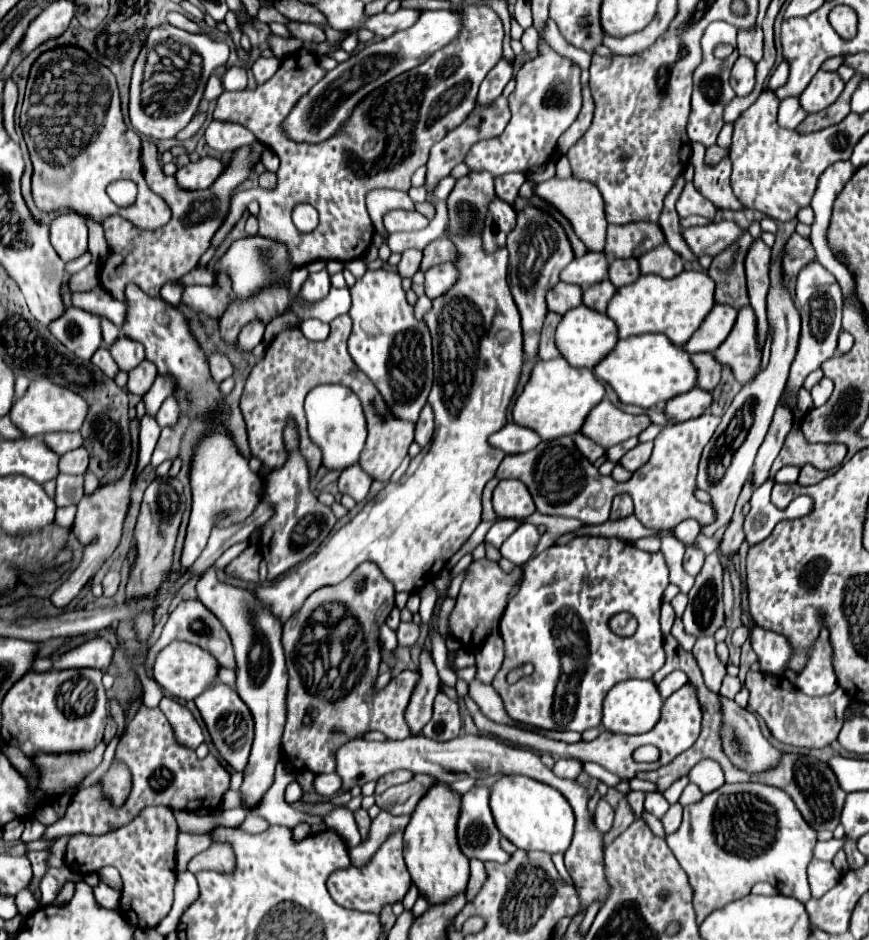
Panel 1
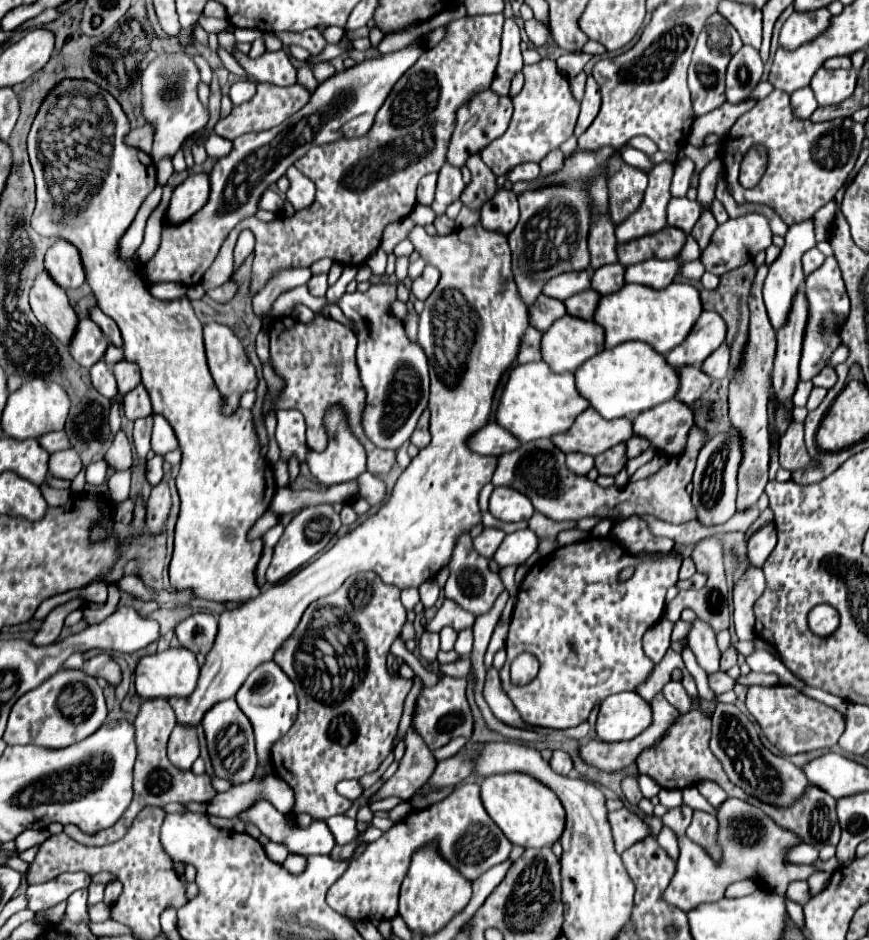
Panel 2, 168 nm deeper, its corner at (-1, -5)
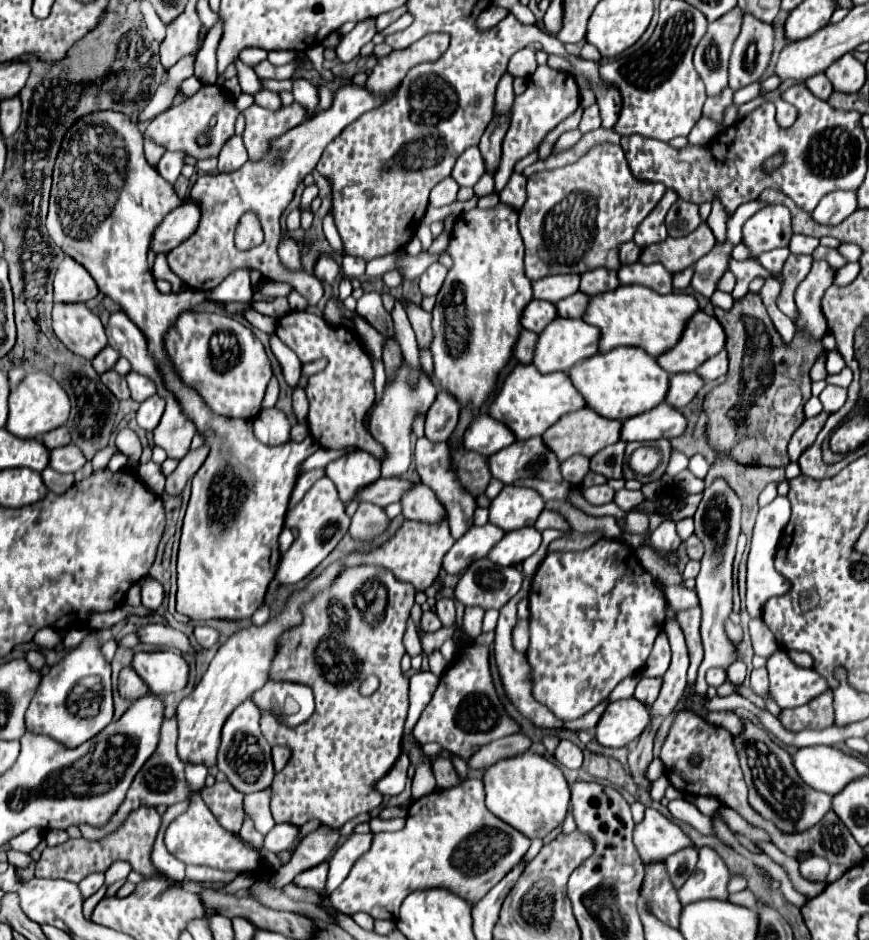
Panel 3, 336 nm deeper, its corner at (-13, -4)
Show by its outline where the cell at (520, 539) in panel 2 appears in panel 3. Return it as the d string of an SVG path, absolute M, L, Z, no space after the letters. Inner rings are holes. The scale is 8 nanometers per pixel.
M533 526L517 528L511 532L505 532L501 542L489 550L487 558L493 560L497 566L515 566L521 564L525 558L529 558L541 544L541 532Z

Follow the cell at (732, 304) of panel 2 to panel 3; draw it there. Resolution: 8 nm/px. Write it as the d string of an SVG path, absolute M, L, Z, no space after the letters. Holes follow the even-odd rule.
M749 292L743 300L737 300L731 310L715 308L715 318L721 322L727 336L725 350L729 354L729 370L727 380L713 388L703 402L703 412L707 414L707 442L715 450L715 456L723 458L731 454L735 464L787 466L787 444L805 420L801 402L791 406L791 398L801 394L803 406L811 398L809 370L823 354L823 346L817 340L807 346L781 342L759 294ZM777 398L781 406L777 406Z

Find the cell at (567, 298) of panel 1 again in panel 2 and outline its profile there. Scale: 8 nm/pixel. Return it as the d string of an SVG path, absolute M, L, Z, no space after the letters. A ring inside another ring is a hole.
M539 295L537 303L529 311L529 323L531 327L539 331L547 331L555 319L561 319L565 315L565 303L557 299L549 299L547 295Z

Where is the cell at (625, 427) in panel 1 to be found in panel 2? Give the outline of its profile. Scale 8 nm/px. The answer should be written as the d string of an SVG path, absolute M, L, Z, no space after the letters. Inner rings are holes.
M593 407L583 411L573 427L561 435L553 437L553 443L565 451L579 451L587 455L601 455L607 449L615 447L621 441L629 441L633 437L633 421L631 419L603 419Z

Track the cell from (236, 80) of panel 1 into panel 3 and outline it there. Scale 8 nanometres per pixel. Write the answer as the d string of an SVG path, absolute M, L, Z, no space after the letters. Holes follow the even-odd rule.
M261 90L259 94L255 94L255 102L267 110L279 110L283 106L281 96L271 92L271 90Z

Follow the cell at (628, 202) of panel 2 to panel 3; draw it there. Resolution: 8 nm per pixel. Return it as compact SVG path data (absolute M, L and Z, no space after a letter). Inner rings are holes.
M621 144L593 146L575 164L543 170L527 178L527 200L519 210L519 232L525 242L525 274L539 280L567 270L619 270L619 246L633 240L641 220L665 194L663 184L639 182L625 160Z

